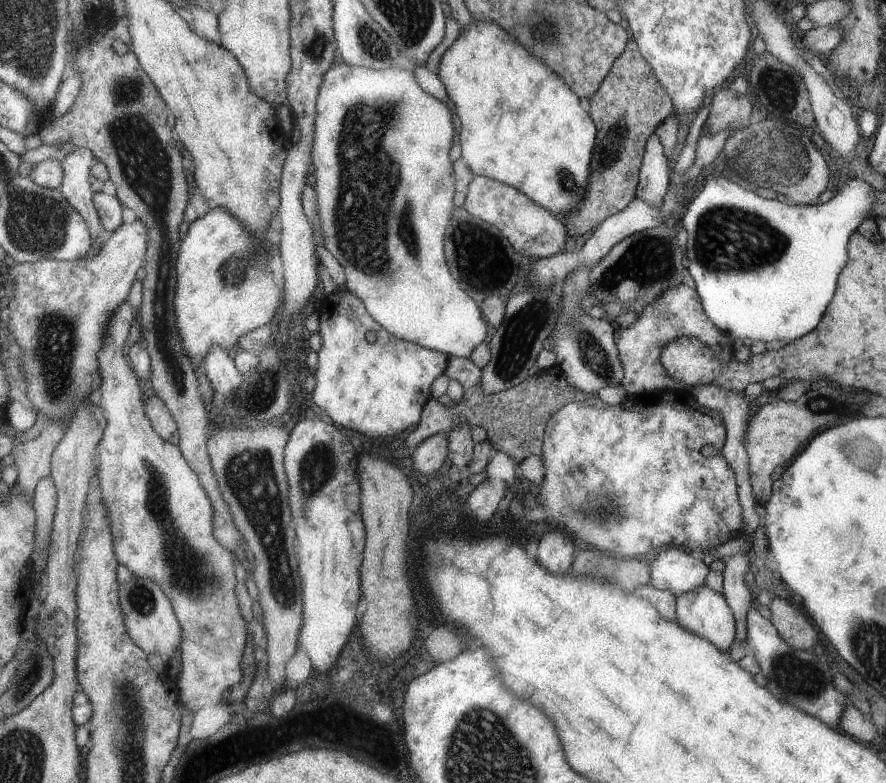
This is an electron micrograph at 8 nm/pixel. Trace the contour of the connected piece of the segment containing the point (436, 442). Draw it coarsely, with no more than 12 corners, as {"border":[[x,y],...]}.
{"border":[[437,433],[414,450],[414,470],[431,475],[448,465],[448,438]]}

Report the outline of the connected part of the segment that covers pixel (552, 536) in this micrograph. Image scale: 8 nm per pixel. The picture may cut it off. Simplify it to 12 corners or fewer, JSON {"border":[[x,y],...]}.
{"border":[[560,530],[538,542],[538,560],[554,574],[574,566],[574,543]]}

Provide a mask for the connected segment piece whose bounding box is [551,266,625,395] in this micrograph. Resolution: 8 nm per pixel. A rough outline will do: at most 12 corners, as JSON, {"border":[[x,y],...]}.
{"border":[[590,266],[568,274],[552,328],[556,366],[597,395],[622,387],[610,321],[585,312]]}

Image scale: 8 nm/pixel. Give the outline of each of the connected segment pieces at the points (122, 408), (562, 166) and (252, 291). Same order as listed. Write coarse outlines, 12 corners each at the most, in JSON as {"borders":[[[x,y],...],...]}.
{"borders":[[[118,308],[99,480],[120,563],[183,628],[179,702],[243,679],[236,551],[144,412]],[[472,22],[436,74],[461,158],[556,216],[598,126],[558,73]],[[228,208],[192,222],[175,310],[193,369],[273,320],[274,244]]]}

